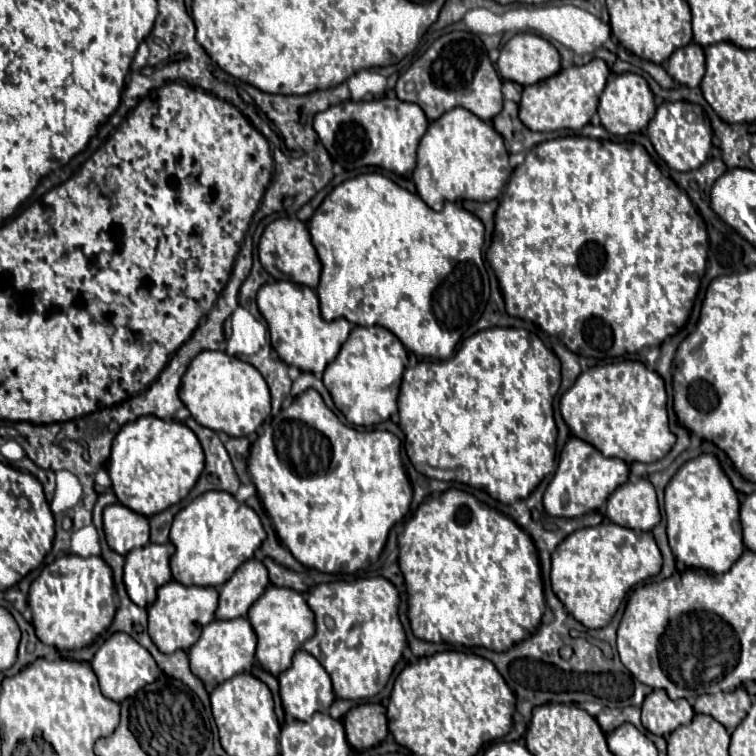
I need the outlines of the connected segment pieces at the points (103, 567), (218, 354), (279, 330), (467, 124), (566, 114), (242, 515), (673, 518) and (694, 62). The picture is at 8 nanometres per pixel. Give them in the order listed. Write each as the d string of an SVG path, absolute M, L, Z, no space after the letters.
M64 555L42 569L30 587L28 605L32 609L36 635L44 645L56 649L82 649L100 637L114 619L116 605L112 569L102 557Z
M200 351L190 361L182 377L180 399L200 425L224 431L230 437L254 433L270 415L270 391L264 377L250 363L222 351Z
M274 281L262 285L256 295L256 303L268 323L272 347L276 349L278 357L282 357L284 363L298 367L300 371L322 375L324 367L334 361L352 329L346 319L324 321L320 315L318 295L310 287L292 281Z
M454 107L428 125L428 131L418 145L418 165L412 179L418 195L432 209L440 209L442 201L492 201L502 193L512 173L508 157L510 153L502 141L502 135L492 125L468 109Z
M592 59L582 67L562 69L560 73L524 87L520 101L520 121L532 131L558 131L558 129L582 129L596 113L598 97L606 85L610 69L602 59Z
M206 491L188 503L176 517L170 529L170 541L176 551L170 557L172 577L182 585L218 587L248 561L260 543L266 539L260 517L246 503L238 503L230 493Z
M702 453L696 459L686 461L676 475L670 479L666 487L666 499L664 499L664 509L666 509L666 529L668 529L668 541L670 549L676 555L678 561L682 561L688 567L696 569L706 569L714 573L726 573L732 563L742 555L744 543L742 543L742 529L740 529L740 519L738 519L738 493L732 487L728 475L720 467L720 461L712 453Z
M688 43L686 47L680 47L672 53L668 59L668 73L674 81L698 87L704 77L704 51L698 43Z

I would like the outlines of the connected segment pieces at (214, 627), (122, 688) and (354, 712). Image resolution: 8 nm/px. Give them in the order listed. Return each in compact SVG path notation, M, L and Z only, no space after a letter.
M236 617L230 621L214 619L210 625L206 625L200 633L200 639L190 647L190 669L196 677L202 679L206 685L206 691L212 691L222 681L230 679L234 673L248 671L254 659L256 651L256 633L246 617Z
M114 633L110 639L104 641L104 645L96 651L94 659L90 661L94 673L98 675L102 693L114 701L124 701L126 697L134 695L138 689L142 689L148 683L154 683L160 675L160 669L154 661L154 657L128 633Z
M362 703L350 709L342 723L346 729L346 739L358 751L378 745L388 735L386 709L380 703Z

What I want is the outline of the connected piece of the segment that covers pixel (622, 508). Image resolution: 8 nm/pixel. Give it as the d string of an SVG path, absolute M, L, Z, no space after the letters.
M638 479L636 483L628 481L626 485L620 485L608 497L604 515L618 525L650 531L660 521L660 509L652 483L648 479Z

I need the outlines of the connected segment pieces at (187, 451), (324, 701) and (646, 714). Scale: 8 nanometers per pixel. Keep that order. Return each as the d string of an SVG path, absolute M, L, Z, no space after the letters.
M140 417L130 425L124 425L114 437L108 473L112 489L122 505L150 517L170 505L182 501L196 485L204 469L204 449L194 437L194 431L180 421L166 421L158 417Z
M298 649L298 653L294 653L290 669L280 673L278 681L280 681L280 697L284 703L284 709L294 719L308 721L316 711L326 713L334 701L334 691L332 691L332 683L330 683L328 673L322 669L318 659L310 657L310 653L306 653L304 649Z
M664 689L652 691L642 703L642 725L654 735L670 735L680 725L688 725L694 709L686 699L672 701Z

